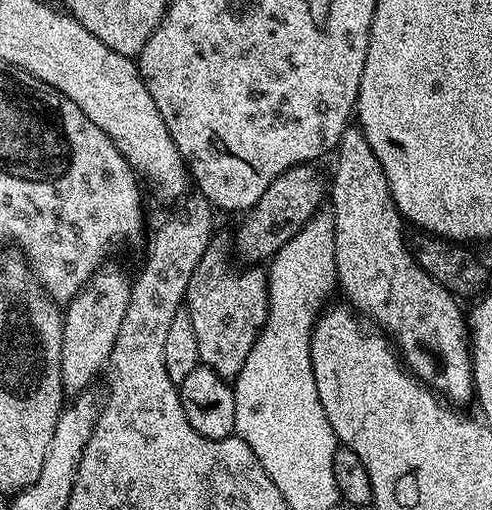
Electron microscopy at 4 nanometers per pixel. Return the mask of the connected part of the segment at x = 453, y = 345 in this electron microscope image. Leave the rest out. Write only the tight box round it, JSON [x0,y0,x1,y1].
[329,125,475,404]

